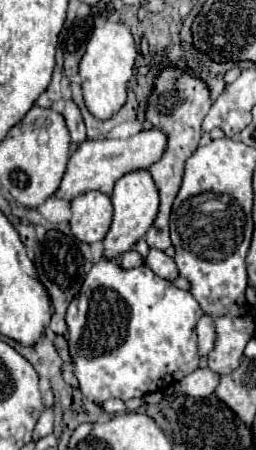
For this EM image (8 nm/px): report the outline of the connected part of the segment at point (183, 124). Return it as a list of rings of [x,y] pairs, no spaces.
[[[178,68],[162,70],[160,76],[156,78],[156,82],[154,82],[154,92],[152,92],[152,98],[148,102],[146,118],[148,118],[148,122],[152,122],[152,126],[166,132],[168,146],[166,146],[166,152],[164,152],[162,160],[156,162],[150,168],[154,184],[160,192],[160,212],[158,212],[152,228],[144,236],[144,240],[148,242],[150,248],[166,250],[170,246],[170,234],[168,234],[170,208],[172,208],[172,202],[174,202],[178,190],[180,190],[184,164],[194,154],[194,150],[200,146],[200,140],[202,140],[200,124],[202,124],[204,116],[208,114],[210,106],[212,106],[212,100],[210,100],[210,92],[208,92],[206,84],[202,80],[178,70]]]

